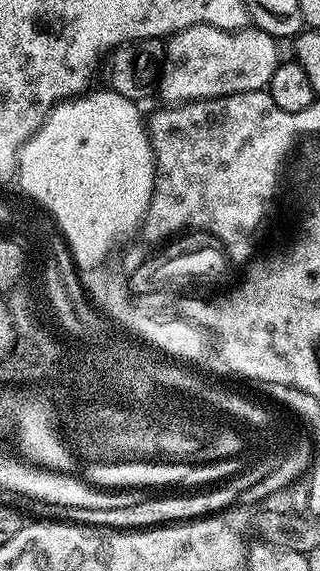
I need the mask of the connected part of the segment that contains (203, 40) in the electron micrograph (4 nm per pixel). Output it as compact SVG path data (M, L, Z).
M192 26L180 30L168 39L165 61L159 79L159 94L169 104L190 102L198 98L222 98L225 94L242 94L252 90L265 90L279 61L278 39L256 28L220 30L214 26Z

